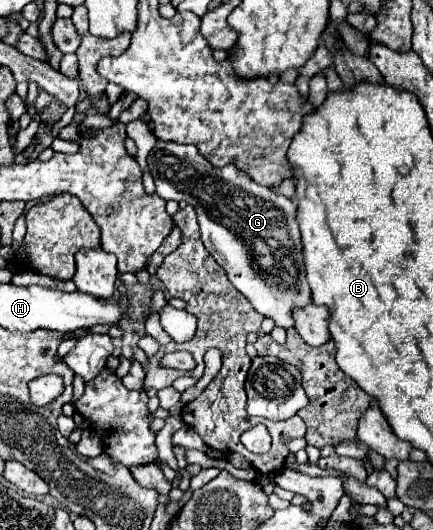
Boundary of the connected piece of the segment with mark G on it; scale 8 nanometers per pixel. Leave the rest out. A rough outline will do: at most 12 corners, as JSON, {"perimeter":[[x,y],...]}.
{"perimeter":[[157,141],[159,197],[257,313],[311,303],[295,203]]}

